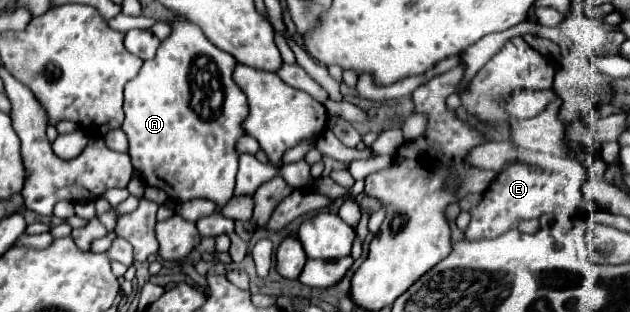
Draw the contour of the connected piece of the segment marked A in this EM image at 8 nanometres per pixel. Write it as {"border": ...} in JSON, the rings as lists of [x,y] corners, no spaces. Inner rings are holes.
{"border":[[[176,16],[174,20],[170,20],[170,34],[168,34],[168,38],[164,38],[164,40],[160,42],[158,52],[156,52],[156,58],[144,62],[144,66],[142,66],[140,72],[138,72],[138,76],[136,76],[134,80],[130,80],[130,82],[126,84],[126,88],[124,88],[124,112],[126,112],[126,118],[124,118],[122,130],[126,132],[128,142],[130,142],[128,154],[130,154],[130,158],[132,158],[132,166],[142,174],[146,186],[162,188],[170,198],[180,200],[180,202],[186,202],[186,200],[192,200],[192,198],[208,198],[208,200],[214,200],[214,202],[218,204],[218,208],[222,208],[222,206],[232,198],[232,192],[234,192],[234,178],[236,178],[236,170],[238,170],[238,154],[234,152],[234,144],[236,144],[236,140],[242,136],[240,124],[242,124],[242,120],[244,120],[246,114],[248,114],[246,96],[244,96],[242,90],[232,82],[234,66],[236,66],[234,56],[230,56],[228,52],[216,48],[216,46],[202,34],[202,30],[200,30],[196,24],[192,24],[190,20],[186,20],[186,18],[182,18],[182,16]]]}

